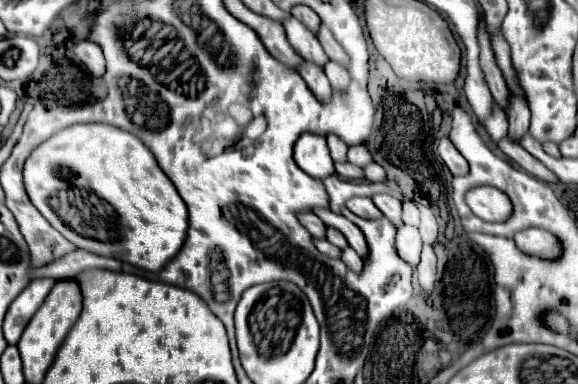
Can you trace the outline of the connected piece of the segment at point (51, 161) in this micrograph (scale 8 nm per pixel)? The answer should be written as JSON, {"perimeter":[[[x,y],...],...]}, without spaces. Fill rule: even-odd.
{"perimeter":[[[74,124],[42,142],[24,164],[24,184],[40,214],[76,248],[116,258],[142,270],[162,270],[182,248],[188,232],[186,204],[160,170],[152,152],[130,132],[108,124]]]}

